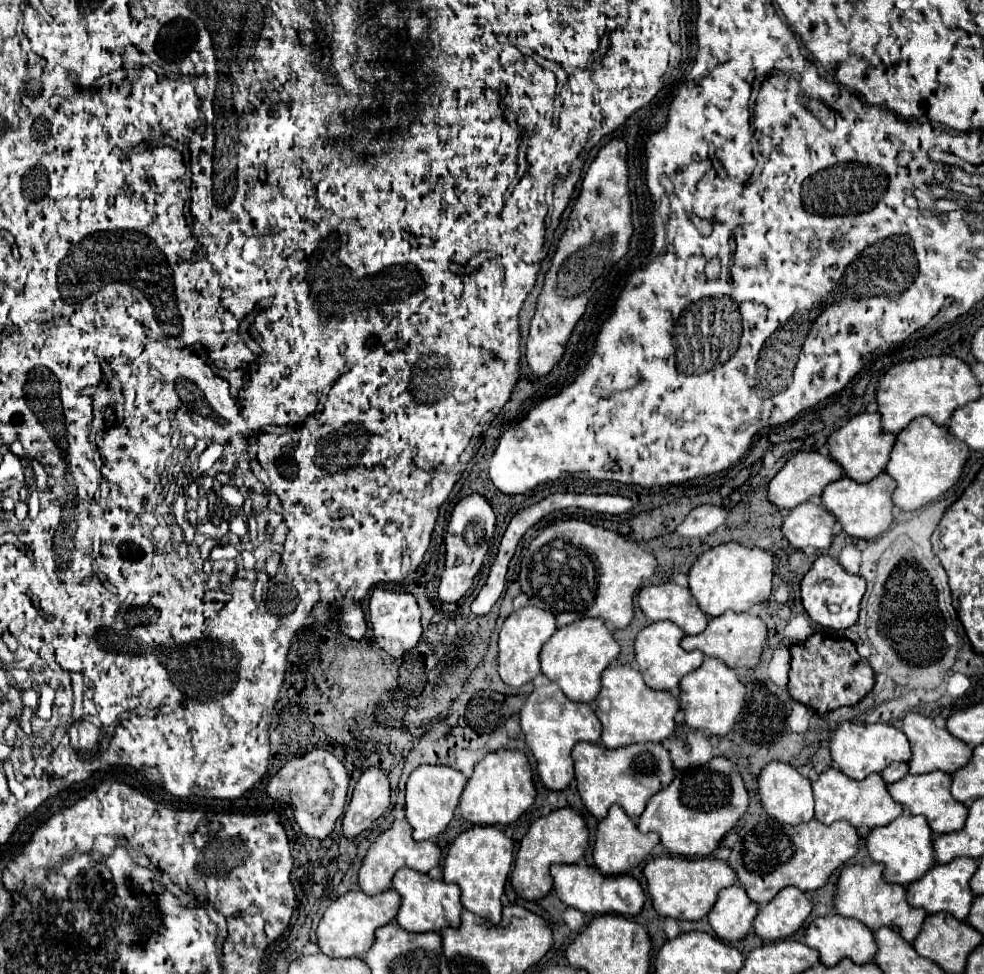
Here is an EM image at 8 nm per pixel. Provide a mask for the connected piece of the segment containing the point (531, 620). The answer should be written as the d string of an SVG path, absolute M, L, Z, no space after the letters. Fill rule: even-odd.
M527 605L523 609L511 613L505 619L505 623L499 631L499 641L497 641L497 645L499 645L499 655L497 655L499 677L503 679L505 685L521 687L541 673L539 651L541 651L541 645L555 633L555 629L557 629L555 617L549 611L543 611L533 605Z

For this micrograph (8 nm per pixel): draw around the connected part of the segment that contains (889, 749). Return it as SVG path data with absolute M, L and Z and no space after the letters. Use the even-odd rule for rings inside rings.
M839 723L837 729L831 735L829 751L833 763L851 779L865 779L871 773L883 771L889 763L895 761L907 761L911 755L909 741L905 733L893 725L887 723L875 723L875 725L855 725L855 723Z

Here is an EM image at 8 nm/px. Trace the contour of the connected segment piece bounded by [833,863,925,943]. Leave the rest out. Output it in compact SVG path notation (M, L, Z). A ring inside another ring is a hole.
M877 863L871 865L847 865L839 879L837 879L837 891L833 895L835 911L843 917L859 919L863 925L867 925L871 931L877 927L891 927L897 931L907 943L913 943L917 933L921 931L925 911L915 909L905 899L905 889L897 883L885 883L881 879L883 867Z

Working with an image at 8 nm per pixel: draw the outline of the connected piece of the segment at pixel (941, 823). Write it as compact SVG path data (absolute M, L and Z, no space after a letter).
M933 771L933 773L925 773L925 775L917 775L917 777L907 775L905 779L891 783L887 787L887 791L897 803L907 807L911 811L911 815L923 815L933 833L951 833L951 831L957 831L963 827L963 823L967 819L967 807L951 797L949 783L951 783L949 773Z

